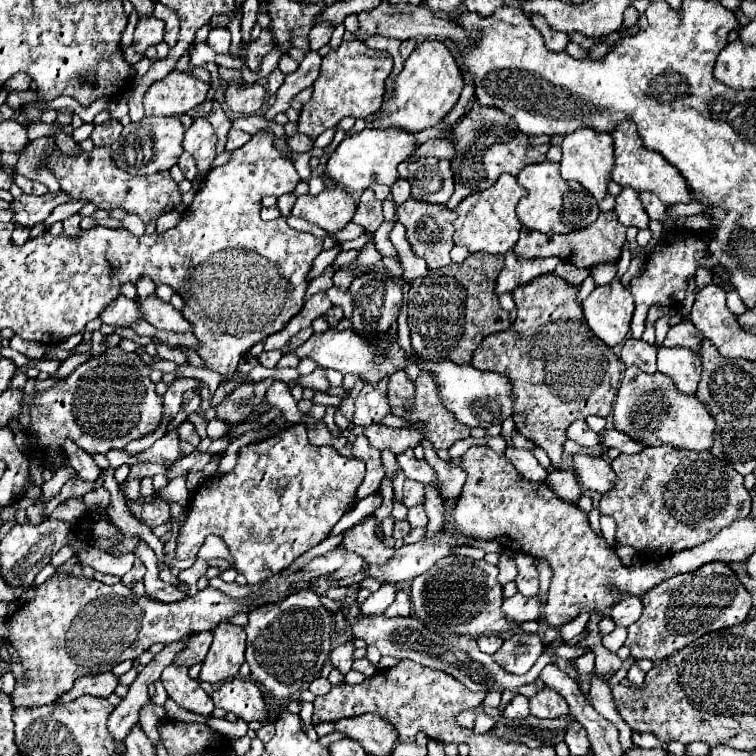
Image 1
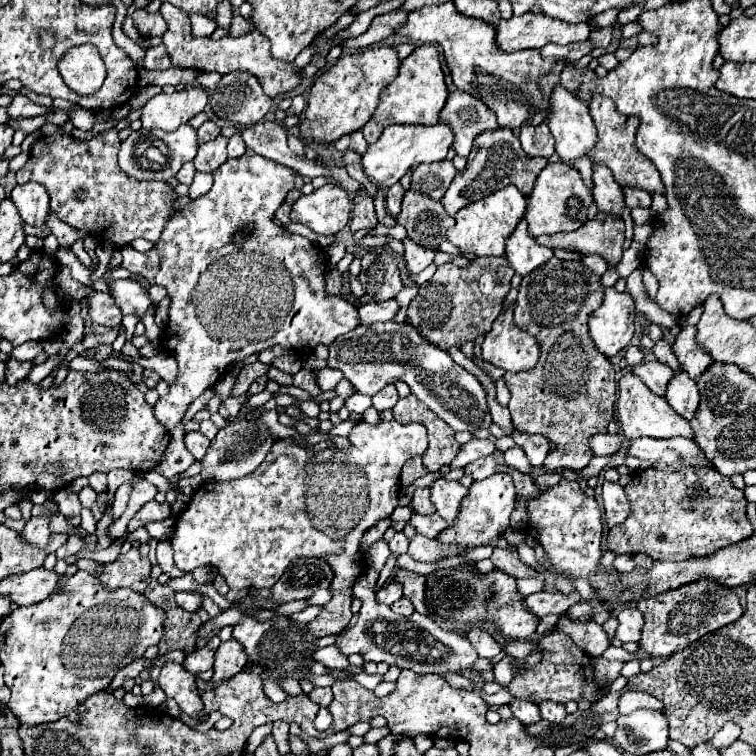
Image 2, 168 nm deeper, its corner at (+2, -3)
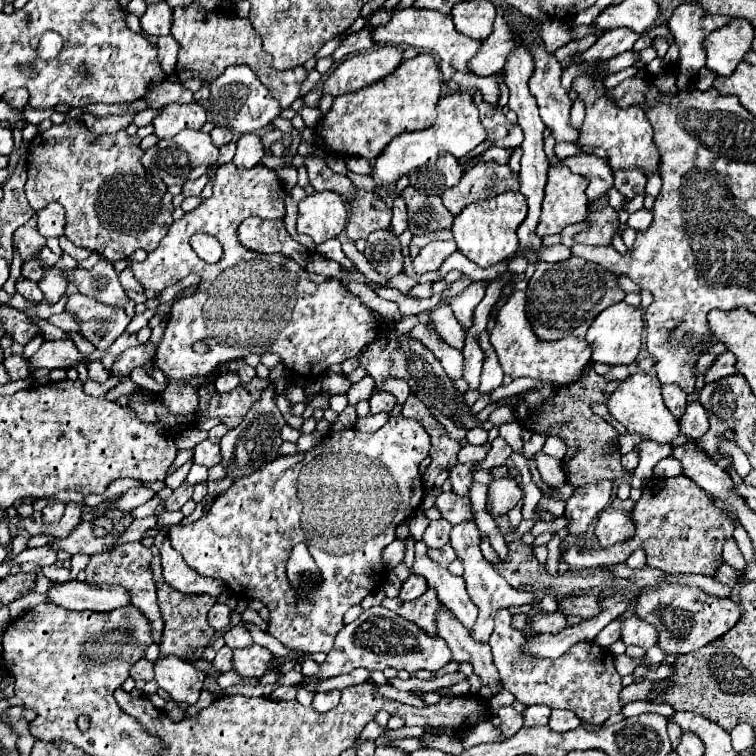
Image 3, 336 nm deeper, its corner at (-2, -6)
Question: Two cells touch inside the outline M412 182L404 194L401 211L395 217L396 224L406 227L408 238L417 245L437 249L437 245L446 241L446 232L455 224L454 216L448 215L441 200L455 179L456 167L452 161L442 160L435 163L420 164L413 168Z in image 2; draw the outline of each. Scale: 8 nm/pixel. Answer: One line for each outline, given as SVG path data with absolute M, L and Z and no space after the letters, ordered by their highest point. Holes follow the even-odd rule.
M448 160L420 164L413 171L409 190L438 202L441 202L457 172L452 161Z
M406 190L404 194L401 211L395 217L396 224L406 227L408 238L417 245L426 248L437 249L437 245L446 241L446 232L455 224L454 216L448 215L441 202L429 199L420 193Z

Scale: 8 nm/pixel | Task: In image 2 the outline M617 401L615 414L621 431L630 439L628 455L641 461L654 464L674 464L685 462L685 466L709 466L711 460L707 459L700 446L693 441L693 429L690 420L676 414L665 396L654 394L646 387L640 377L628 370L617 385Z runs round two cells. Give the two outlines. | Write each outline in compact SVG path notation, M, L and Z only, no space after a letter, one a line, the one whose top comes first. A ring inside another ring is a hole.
M628 370L617 385L617 401L615 403L615 414L621 431L628 439L639 437L652 437L653 439L673 439L684 437L693 440L693 429L690 420L684 419L682 415L676 414L671 405L667 403L665 396L654 394L646 387L640 377L633 375Z
M639 437L630 441L628 455L641 461L654 464L674 464L685 462L685 466L709 466L711 460L707 459L700 446L691 439L676 437L673 439L653 439L652 437Z

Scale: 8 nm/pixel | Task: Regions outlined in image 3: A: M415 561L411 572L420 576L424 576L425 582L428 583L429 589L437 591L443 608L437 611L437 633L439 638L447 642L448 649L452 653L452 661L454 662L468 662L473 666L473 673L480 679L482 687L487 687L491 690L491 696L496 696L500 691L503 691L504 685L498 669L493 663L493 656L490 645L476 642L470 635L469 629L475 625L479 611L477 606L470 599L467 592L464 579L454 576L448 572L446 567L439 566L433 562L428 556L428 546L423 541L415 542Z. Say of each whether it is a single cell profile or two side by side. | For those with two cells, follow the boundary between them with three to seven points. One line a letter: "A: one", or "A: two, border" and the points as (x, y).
A: two, border (443, 607), (445, 606), (449, 609), (463, 625), (469, 628)

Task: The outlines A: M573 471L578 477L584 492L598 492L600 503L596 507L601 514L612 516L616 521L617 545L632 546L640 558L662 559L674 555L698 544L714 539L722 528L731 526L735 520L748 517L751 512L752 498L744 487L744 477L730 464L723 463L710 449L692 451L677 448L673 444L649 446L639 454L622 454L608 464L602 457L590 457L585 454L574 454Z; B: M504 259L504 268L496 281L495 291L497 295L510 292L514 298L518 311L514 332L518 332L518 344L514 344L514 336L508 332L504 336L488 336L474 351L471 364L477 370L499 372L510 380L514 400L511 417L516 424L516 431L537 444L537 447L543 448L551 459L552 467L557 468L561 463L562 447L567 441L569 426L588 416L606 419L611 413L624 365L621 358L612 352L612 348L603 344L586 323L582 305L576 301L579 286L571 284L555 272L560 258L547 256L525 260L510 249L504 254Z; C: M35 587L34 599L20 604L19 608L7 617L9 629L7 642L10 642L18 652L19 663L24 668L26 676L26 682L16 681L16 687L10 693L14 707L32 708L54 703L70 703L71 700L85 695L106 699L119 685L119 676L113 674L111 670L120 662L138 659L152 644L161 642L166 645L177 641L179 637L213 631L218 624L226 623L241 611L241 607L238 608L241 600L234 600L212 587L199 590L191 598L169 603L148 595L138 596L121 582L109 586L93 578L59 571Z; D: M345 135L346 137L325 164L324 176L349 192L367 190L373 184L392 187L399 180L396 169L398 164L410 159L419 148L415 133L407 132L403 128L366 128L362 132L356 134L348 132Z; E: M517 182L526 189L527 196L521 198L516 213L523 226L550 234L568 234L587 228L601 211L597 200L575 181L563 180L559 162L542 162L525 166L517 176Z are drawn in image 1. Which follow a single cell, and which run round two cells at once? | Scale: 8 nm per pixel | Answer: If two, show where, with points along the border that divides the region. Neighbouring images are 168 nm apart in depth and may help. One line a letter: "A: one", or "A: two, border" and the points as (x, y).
A: two, border (611, 464), (610, 467), (616, 476), (615, 484), (609, 491), (599, 496)
B: two, border (554, 271), (541, 273), (532, 280), (519, 284), (510, 292)
C: two, border (110, 671), (88, 674), (77, 678), (73, 682), (72, 687), (57, 702)
D: one
E: one

